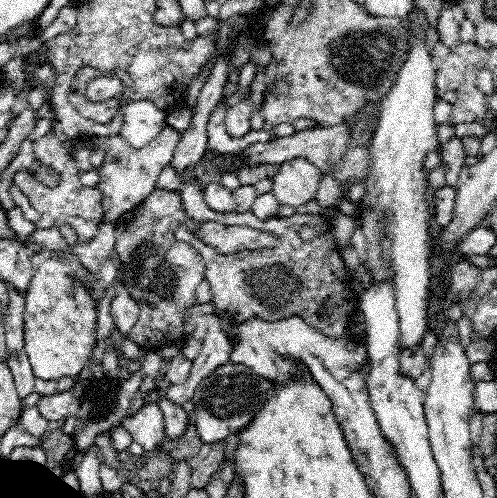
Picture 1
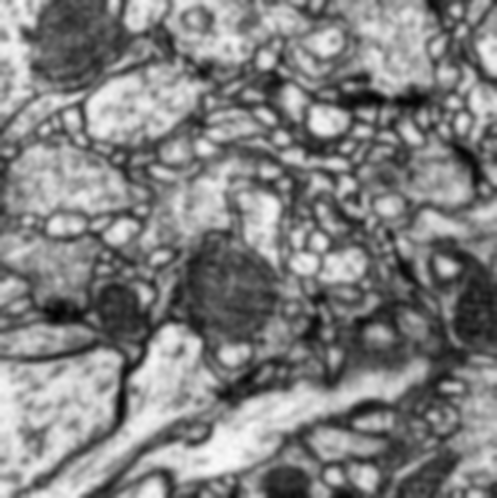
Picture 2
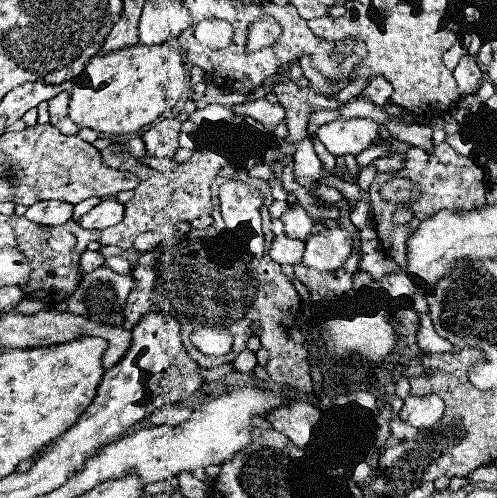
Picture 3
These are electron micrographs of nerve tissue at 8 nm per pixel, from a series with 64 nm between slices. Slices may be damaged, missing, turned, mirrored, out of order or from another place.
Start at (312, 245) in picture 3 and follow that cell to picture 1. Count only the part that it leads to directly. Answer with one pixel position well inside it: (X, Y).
(297, 182)

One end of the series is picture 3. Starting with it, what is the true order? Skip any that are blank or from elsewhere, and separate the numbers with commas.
3, 2, 1

